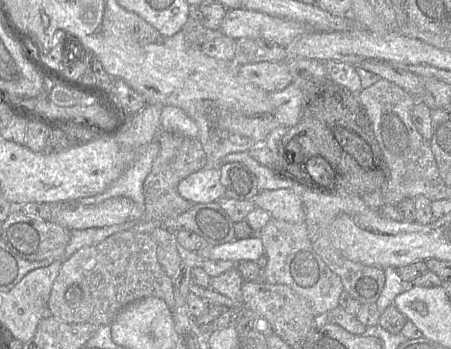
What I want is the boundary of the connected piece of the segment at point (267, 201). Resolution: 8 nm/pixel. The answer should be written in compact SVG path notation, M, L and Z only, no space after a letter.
M293 189L260 190L252 200L272 218L294 224L301 224L306 219L301 196Z

